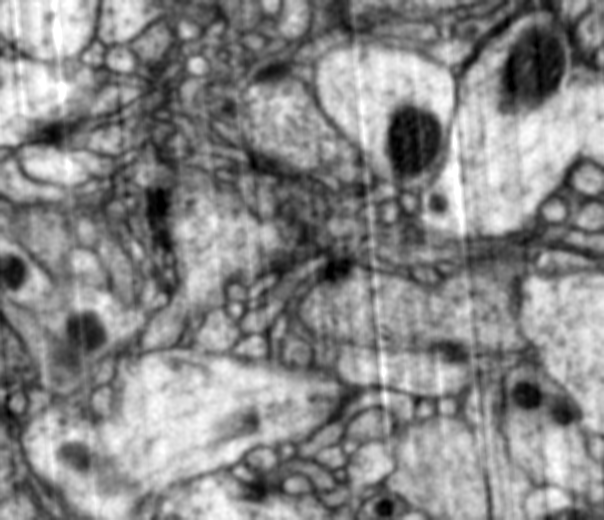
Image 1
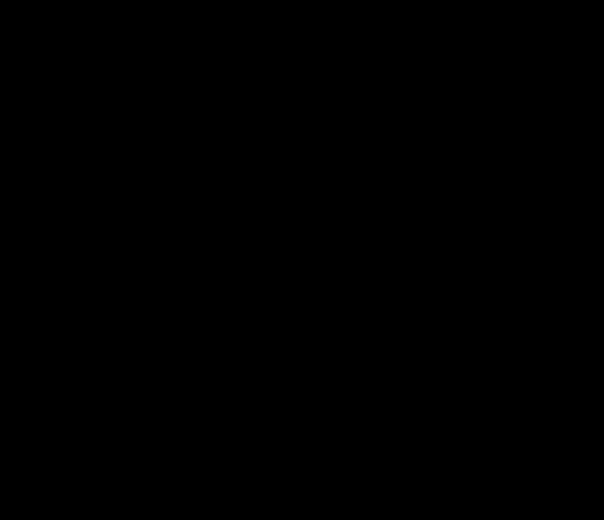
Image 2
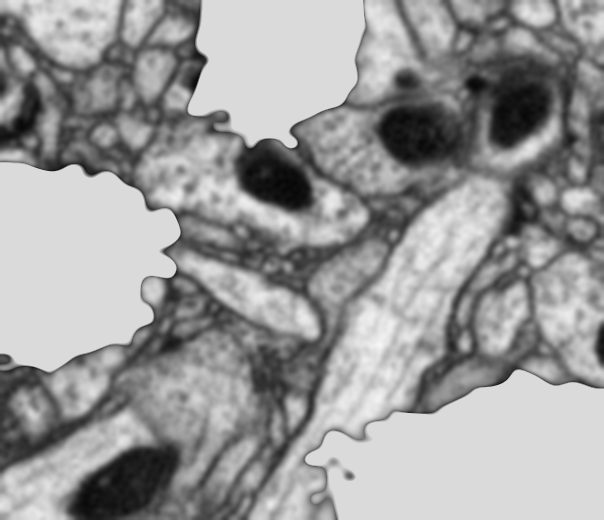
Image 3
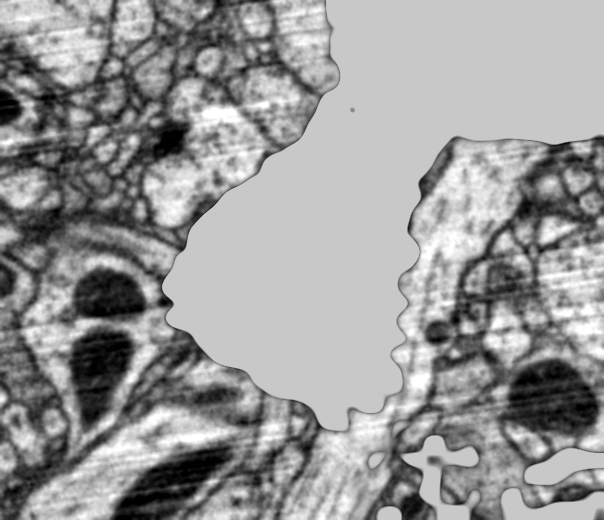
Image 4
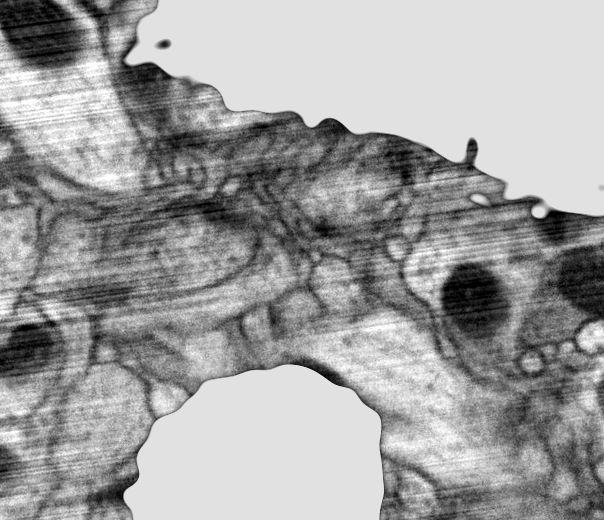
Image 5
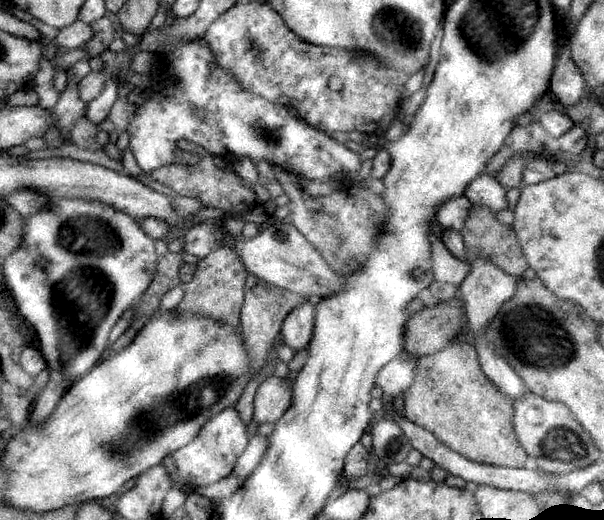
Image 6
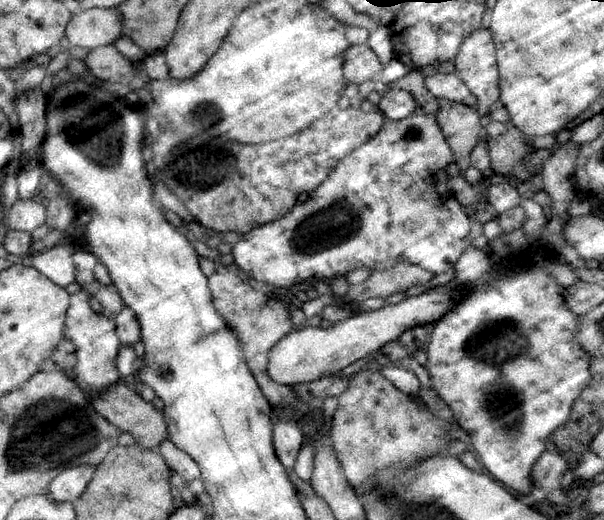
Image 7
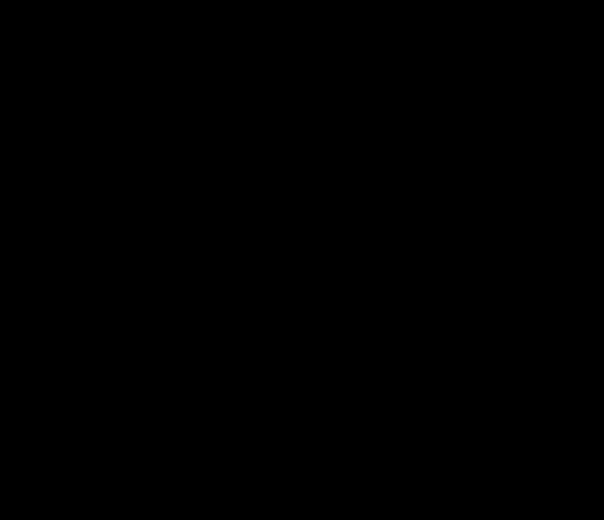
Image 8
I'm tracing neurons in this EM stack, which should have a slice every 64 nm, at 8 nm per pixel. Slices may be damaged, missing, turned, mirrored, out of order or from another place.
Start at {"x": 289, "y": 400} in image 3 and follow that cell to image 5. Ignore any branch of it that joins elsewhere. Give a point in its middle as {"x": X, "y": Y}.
{"x": 257, "y": 323}

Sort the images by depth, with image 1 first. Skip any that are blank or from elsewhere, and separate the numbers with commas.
1, 5, 6, 4, 7, 3

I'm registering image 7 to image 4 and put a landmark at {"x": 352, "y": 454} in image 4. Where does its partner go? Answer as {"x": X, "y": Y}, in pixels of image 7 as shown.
{"x": 248, "y": 494}

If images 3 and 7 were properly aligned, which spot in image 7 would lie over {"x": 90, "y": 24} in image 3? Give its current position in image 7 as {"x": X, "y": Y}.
{"x": 529, "y": 87}

